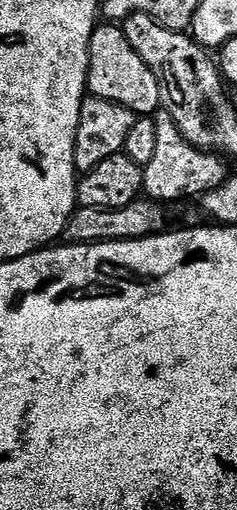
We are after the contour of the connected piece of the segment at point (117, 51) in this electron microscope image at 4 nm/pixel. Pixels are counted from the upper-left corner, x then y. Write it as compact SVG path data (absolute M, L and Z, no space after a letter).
M100 22L92 31L88 47L88 87L87 91L98 98L106 98L110 102L118 102L118 106L126 106L137 117L151 117L161 111L160 83L158 78L142 62L142 58L126 42L123 27L116 22Z

